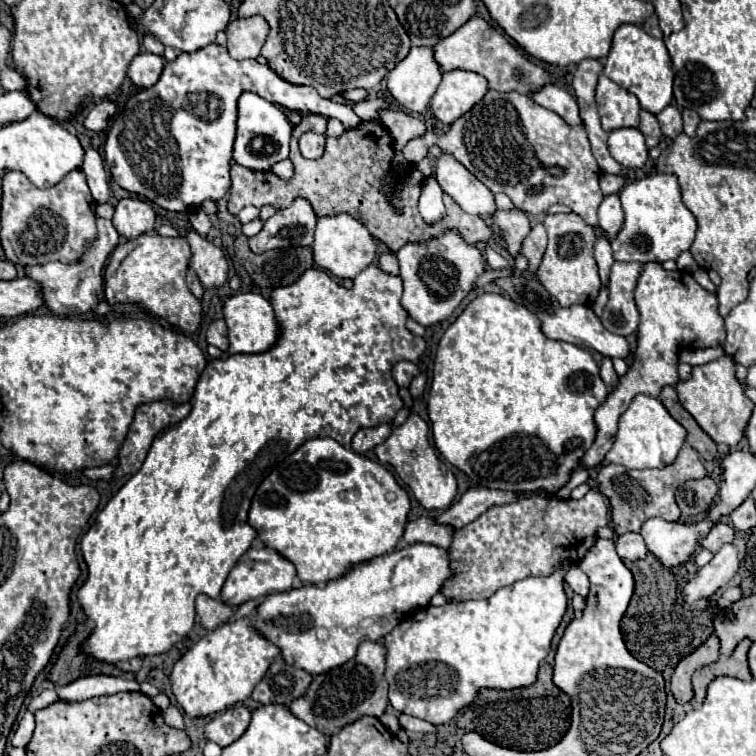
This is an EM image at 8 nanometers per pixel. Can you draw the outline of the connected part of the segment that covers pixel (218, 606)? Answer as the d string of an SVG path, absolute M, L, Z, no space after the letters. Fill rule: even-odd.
M198 596L196 598L196 614L200 620L200 626L204 630L214 630L230 620L234 614L234 608L224 604L222 600L212 600L208 596Z

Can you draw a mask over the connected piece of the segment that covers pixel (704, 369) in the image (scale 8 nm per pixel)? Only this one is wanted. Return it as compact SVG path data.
M720 356L718 360L712 360L704 366L694 366L692 376L686 382L680 382L676 386L676 392L680 396L680 404L694 416L700 428L716 444L738 446L738 442L744 438L754 402L744 394L742 384L736 380L734 362L728 356Z

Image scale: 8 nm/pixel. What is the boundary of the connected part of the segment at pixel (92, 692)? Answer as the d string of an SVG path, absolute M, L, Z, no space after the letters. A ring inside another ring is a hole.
M86 676L78 678L58 690L60 700L82 702L94 696L112 696L118 692L136 692L140 684L136 680L124 680L116 676Z

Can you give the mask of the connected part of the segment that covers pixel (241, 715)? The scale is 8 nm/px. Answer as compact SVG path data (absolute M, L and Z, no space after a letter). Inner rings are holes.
M232 706L228 708L226 712L214 716L206 728L204 728L204 734L208 740L216 742L218 746L228 746L232 742L236 742L244 730L248 728L250 724L250 712L248 708L244 706Z

